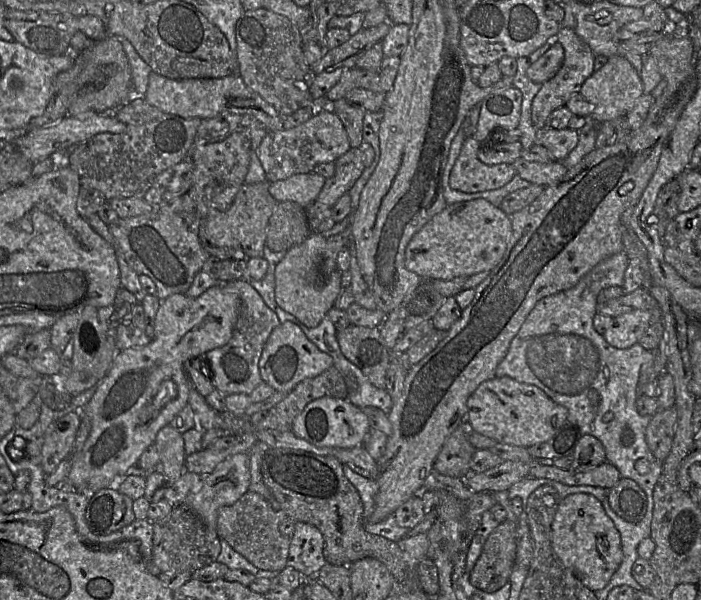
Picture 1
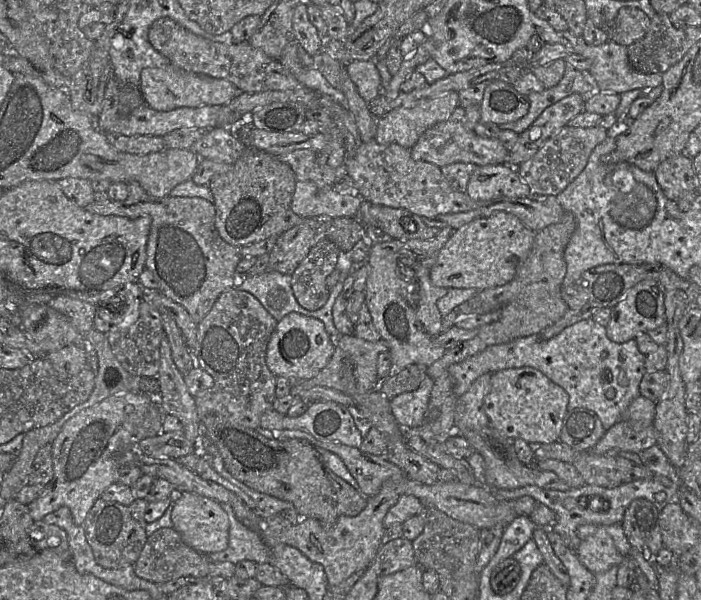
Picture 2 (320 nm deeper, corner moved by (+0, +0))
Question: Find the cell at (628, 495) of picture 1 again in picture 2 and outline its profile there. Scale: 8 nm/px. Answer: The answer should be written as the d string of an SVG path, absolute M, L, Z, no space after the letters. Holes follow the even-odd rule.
M636 499L626 509L621 522L631 547L654 564L655 557L663 546L659 517L660 512L652 502Z

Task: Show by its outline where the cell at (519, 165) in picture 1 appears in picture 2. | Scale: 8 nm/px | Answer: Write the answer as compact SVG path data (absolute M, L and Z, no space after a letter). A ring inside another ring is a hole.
M458 106L448 119L427 129L410 148L410 156L416 161L425 161L443 167L455 162L473 163L477 166L505 164L509 151L498 138L478 136L465 126L466 109Z

